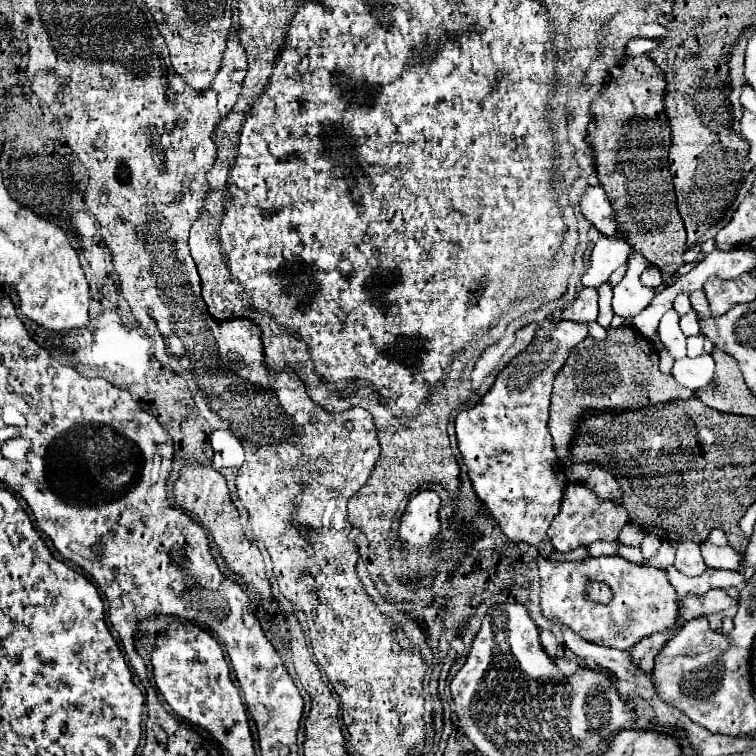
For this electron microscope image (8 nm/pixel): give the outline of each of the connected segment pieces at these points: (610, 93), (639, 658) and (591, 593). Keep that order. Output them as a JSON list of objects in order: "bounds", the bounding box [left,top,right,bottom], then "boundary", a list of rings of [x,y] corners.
[{"bounds":[590,57,686,287],"boundary":[[[624,57],[616,75],[606,79],[600,99],[590,103],[590,113],[598,121],[598,129],[592,131],[592,149],[594,149],[594,165],[604,187],[608,199],[614,207],[614,219],[618,223],[618,235],[634,249],[640,251],[652,265],[660,267],[664,275],[664,285],[670,287],[676,283],[676,271],[686,265],[684,253],[686,245],[686,230],[682,217],[678,213],[676,195],[672,175],[668,171],[668,151],[670,151],[670,125],[664,115],[664,75],[662,71],[646,57]]]},{"bounds":[630,631,676,675],"boundary":[[[676,631],[648,635],[648,637],[644,637],[642,641],[638,641],[638,643],[630,649],[632,663],[640,669],[640,673],[650,675],[650,671],[652,671],[652,667],[654,667],[654,657],[656,657],[658,649],[662,649],[662,645],[664,645],[674,633],[676,633]]]},{"bounds":[586,581,612,605],"boundary":[[[588,581],[586,585],[586,599],[592,601],[592,603],[606,605],[606,603],[612,601],[612,593],[610,593],[610,589],[606,587],[606,583]]]}]

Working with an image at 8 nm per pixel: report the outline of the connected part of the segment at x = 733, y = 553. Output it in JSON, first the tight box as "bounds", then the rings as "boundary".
{"bounds":[700,541,744,571],"boundary":[[[710,541],[700,545],[702,557],[708,567],[714,569],[736,569],[740,571],[744,567],[744,553],[732,549],[732,547],[716,547]]]}

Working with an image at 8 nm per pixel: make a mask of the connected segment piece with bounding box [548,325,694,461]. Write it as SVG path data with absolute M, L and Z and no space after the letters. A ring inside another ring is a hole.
M621 325L617 328L609 327L604 341L592 341L586 337L578 347L570 351L564 367L558 371L552 391L552 405L550 405L550 421L548 429L554 439L554 451L560 461L570 457L570 449L574 447L574 437L578 435L580 423L598 411L614 411L614 409L638 409L644 405L666 403L666 401L688 400L694 396L690 389L680 387L671 374L664 375L658 369L658 352L633 327ZM649 346L650 349L644 349ZM634 379L646 379L650 385L650 397L642 403L632 399Z

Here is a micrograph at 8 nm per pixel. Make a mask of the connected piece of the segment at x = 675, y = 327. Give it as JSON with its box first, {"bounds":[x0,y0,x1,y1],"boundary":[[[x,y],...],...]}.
{"bounds":[658,309,686,361],"boundary":[[[671,309],[663,315],[658,325],[658,335],[674,361],[686,355],[686,335],[680,331],[679,320],[678,313]]]}

